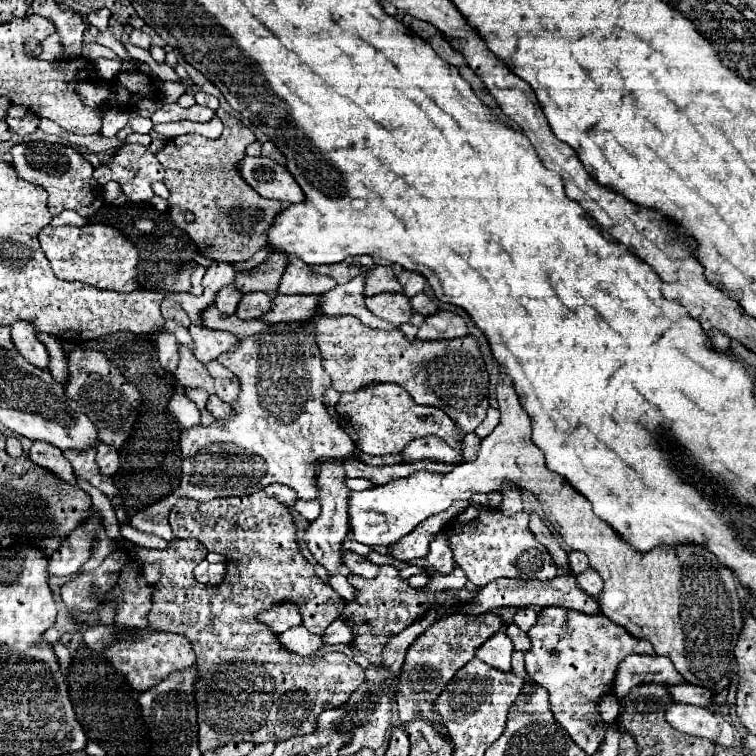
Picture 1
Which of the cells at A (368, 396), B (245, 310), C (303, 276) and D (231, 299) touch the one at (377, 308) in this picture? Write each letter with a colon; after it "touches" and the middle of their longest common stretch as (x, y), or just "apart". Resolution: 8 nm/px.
A: apart
B: apart
C: apart
D: apart

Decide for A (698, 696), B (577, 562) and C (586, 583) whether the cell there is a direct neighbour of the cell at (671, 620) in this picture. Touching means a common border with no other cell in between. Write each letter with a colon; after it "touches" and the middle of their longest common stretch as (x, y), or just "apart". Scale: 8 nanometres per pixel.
A: touches (701, 685)
B: touches (585, 554)
C: touches (601, 578)

